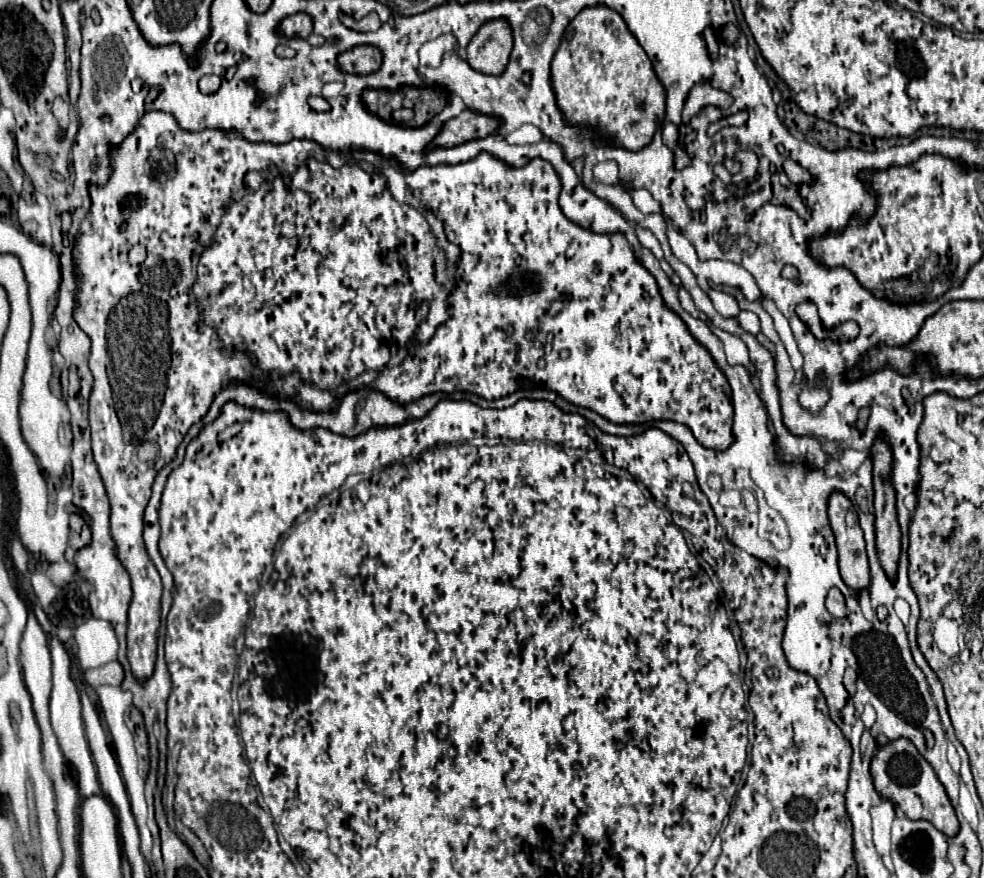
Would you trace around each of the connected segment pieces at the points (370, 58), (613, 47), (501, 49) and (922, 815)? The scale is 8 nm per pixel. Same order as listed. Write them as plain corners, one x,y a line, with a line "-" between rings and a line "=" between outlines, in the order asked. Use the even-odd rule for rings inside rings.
358,45
338,55
338,67
344,73
368,75
378,71
382,65
382,51
374,45
=
604,5
582,9
566,27
562,43
552,59
552,89
568,123
586,125
628,151
640,151
646,147
666,119
666,89
658,81
652,61
630,33
624,19
-
640,103
644,103
644,109
638,109
=
492,19
484,23
468,43
466,59
472,69
500,75
512,51
512,29
506,19
=
908,739
890,741
886,747
880,747
872,759
870,769
874,775
876,791
882,797
894,801
908,819
926,819
938,831
946,835
956,835
958,819
948,795
944,793
944,785
940,785
932,765
928,765
928,761
920,755
920,751

